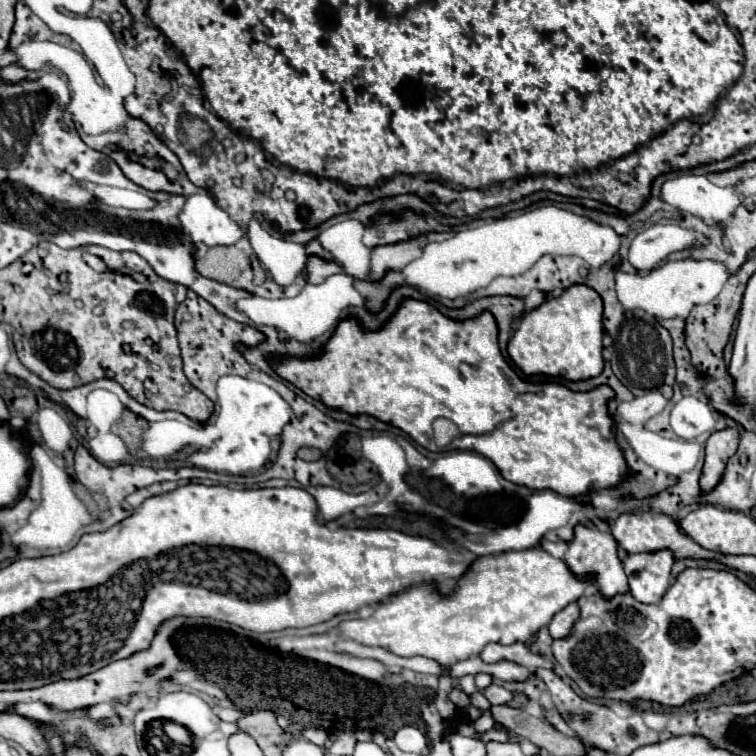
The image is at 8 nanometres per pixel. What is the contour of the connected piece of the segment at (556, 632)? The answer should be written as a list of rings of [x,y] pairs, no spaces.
[[[569,603],[565,609],[561,609],[553,621],[549,623],[549,633],[553,639],[561,639],[561,637],[567,637],[573,629],[573,623],[577,621],[579,617],[579,605],[577,603]]]

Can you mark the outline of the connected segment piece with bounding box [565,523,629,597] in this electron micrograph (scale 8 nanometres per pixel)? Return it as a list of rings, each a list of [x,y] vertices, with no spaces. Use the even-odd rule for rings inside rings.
[[[575,525],[575,537],[567,543],[569,549],[565,553],[565,563],[569,565],[569,569],[577,575],[585,575],[585,573],[595,573],[597,581],[595,585],[599,587],[599,591],[605,597],[613,597],[615,593],[625,593],[627,587],[627,577],[623,567],[619,565],[619,557],[617,557],[617,541],[609,531],[599,531],[597,527],[589,527],[589,525]]]

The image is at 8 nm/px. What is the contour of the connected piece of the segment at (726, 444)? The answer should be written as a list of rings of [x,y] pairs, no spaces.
[[[733,421],[721,431],[711,433],[707,439],[707,449],[705,449],[705,463],[703,471],[699,477],[699,487],[703,493],[711,493],[723,479],[727,461],[735,455],[739,447],[739,433],[741,433],[741,423]]]

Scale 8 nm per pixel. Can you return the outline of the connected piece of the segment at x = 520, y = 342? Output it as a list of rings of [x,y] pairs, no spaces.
[[[571,285],[559,297],[551,297],[543,301],[529,313],[521,313],[517,321],[517,329],[509,339],[507,351],[517,367],[523,369],[527,375],[551,375],[563,377],[569,381],[589,379],[603,371],[603,301],[599,293],[587,285]]]

